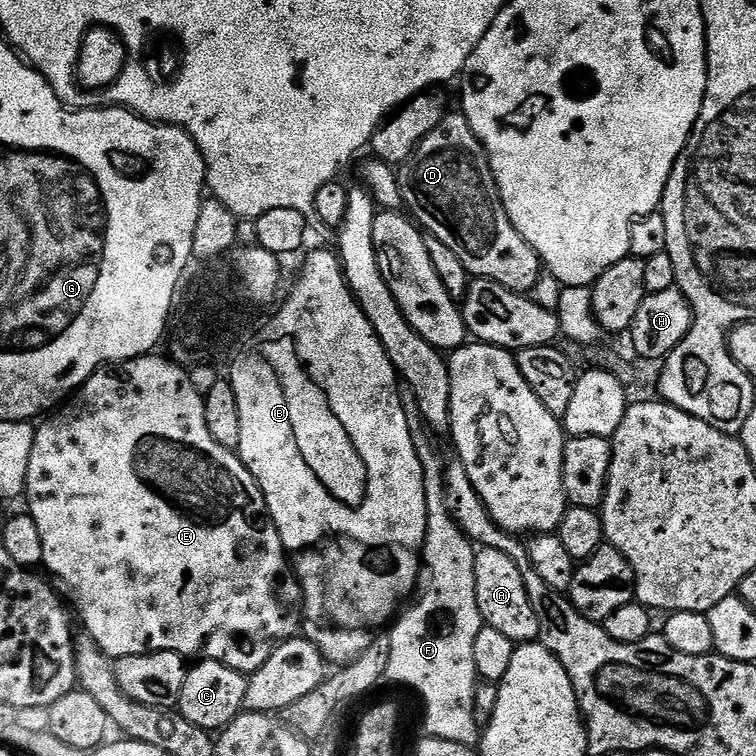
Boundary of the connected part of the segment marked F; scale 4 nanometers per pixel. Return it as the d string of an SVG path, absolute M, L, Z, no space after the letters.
M414 406L408 408L406 426L410 426L410 438L414 442L418 462L422 462L422 478L424 479L428 517L426 518L426 534L420 557L420 575L416 581L414 599L399 613L398 619L395 621L397 624L388 636L390 666L388 667L387 679L393 680L396 684L409 684L424 699L425 729L423 731L427 735L472 746L478 740L478 725L474 718L474 694L478 683L474 664L474 640L478 637L480 628L485 625L478 610L478 594L474 590L474 562L476 561L477 549L469 540L468 535L454 522L454 518L446 506L444 490L446 466L444 462L440 462L434 444L428 438L428 434L430 435L429 427L421 418L420 411Z

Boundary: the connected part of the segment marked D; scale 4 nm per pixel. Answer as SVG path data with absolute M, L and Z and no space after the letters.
M452 110L444 115L442 122L438 122L438 126L434 126L434 130L430 130L428 137L414 150L412 157L399 165L398 175L400 199L411 219L427 235L438 238L438 242L446 242L451 252L458 254L468 273L476 278L498 282L511 292L531 293L531 288L540 280L540 272L542 276L540 255L528 245L522 234L518 234L518 230L514 230L500 201L500 191L490 170L488 156L463 111Z

